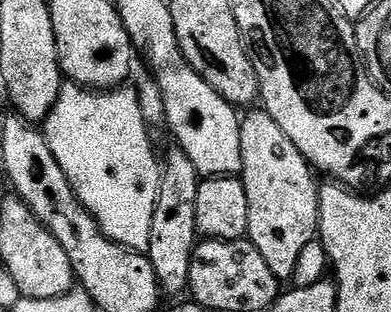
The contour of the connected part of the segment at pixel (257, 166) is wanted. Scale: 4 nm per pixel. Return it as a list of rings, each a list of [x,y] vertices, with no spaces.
[[[251,110],[242,117],[241,179],[245,198],[249,198],[247,236],[261,250],[269,270],[281,281],[290,281],[297,258],[304,246],[319,234],[319,190],[317,179],[307,159],[285,138],[285,130],[273,122],[266,110]]]

